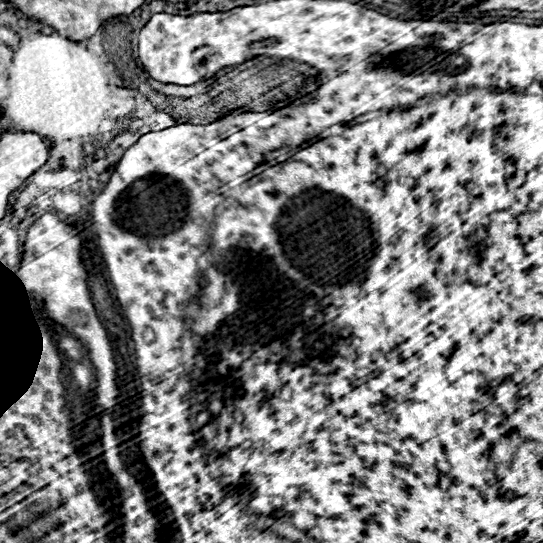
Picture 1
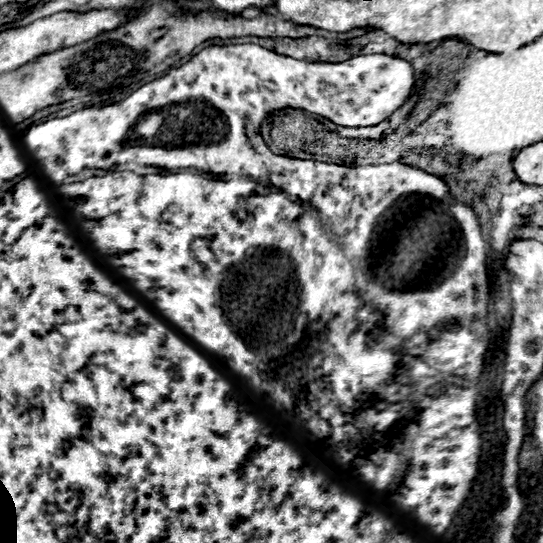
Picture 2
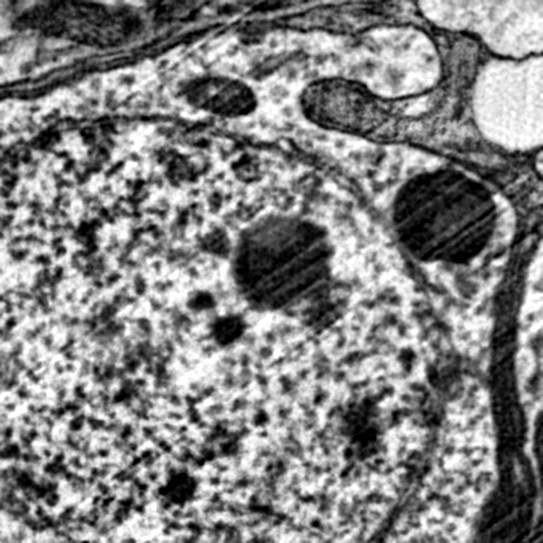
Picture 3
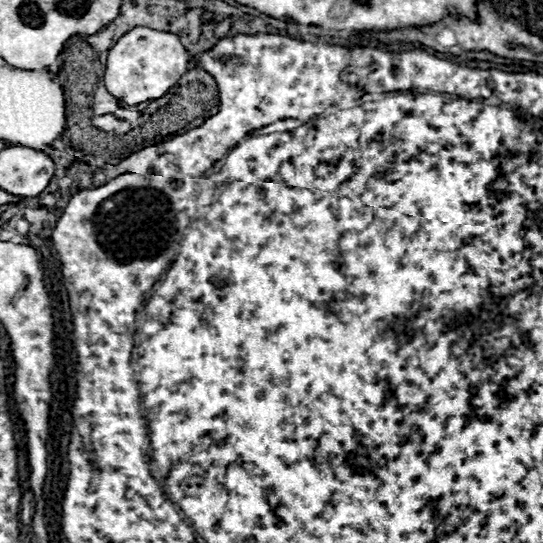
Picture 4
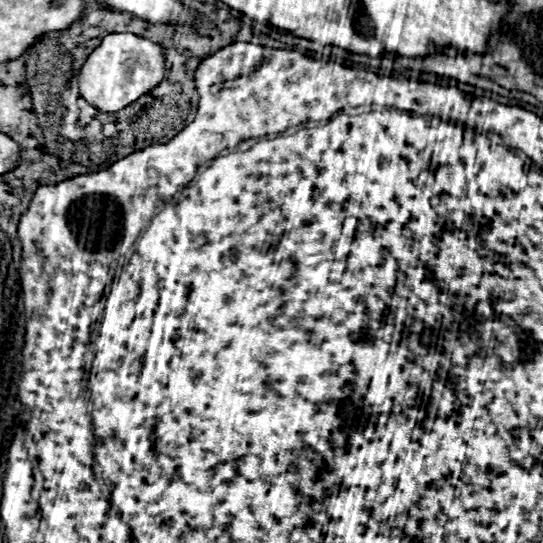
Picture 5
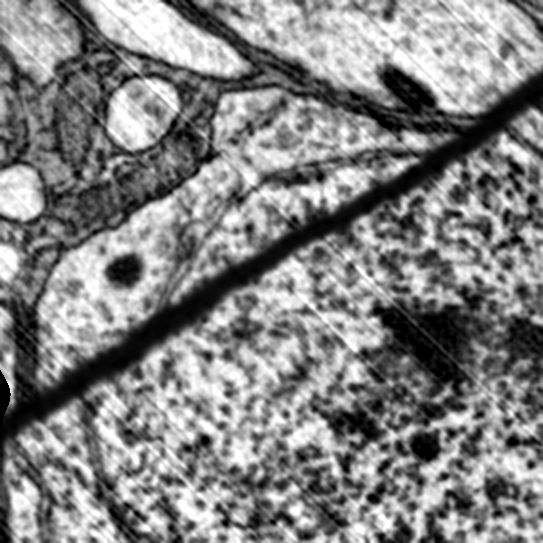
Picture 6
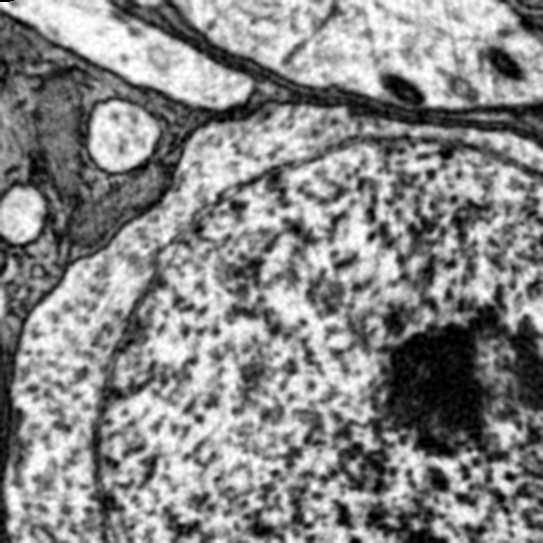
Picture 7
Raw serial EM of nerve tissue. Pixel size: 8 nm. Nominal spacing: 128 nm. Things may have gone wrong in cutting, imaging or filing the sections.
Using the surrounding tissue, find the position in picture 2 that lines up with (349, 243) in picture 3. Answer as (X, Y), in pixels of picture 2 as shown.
(318, 286)

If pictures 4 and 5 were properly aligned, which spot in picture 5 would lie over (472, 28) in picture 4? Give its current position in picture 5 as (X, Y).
(462, 47)

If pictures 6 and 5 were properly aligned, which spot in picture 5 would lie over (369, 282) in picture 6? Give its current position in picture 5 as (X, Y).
(368, 280)

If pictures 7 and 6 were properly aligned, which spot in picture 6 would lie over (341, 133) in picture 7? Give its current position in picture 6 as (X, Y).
(359, 144)

